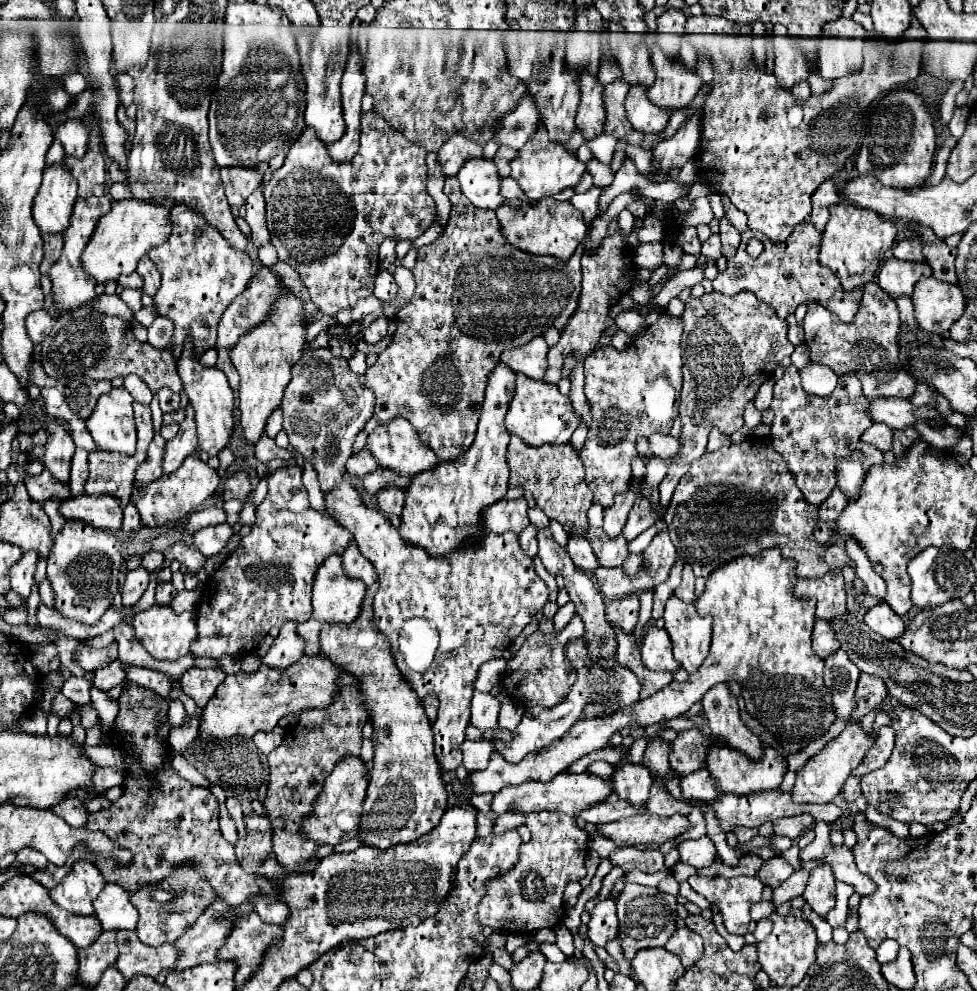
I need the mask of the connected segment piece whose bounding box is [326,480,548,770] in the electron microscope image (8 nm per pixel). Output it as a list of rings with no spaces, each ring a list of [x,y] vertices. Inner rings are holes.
[[[342,482],[336,492],[326,496],[326,508],[344,528],[348,528],[360,552],[374,564],[378,574],[378,592],[374,596],[376,628],[390,640],[396,666],[420,699],[436,694],[440,700],[438,718],[434,722],[436,760],[442,770],[456,770],[462,764],[460,746],[470,722],[470,698],[478,668],[494,658],[504,656],[518,634],[530,624],[548,600],[548,586],[536,574],[534,562],[520,552],[518,534],[492,534],[482,530],[476,540],[456,548],[444,556],[430,556],[424,548],[402,540],[386,516],[362,504],[350,482]],[[422,616],[438,626],[440,646],[434,662],[426,672],[408,670],[398,652],[400,624],[408,618]]]

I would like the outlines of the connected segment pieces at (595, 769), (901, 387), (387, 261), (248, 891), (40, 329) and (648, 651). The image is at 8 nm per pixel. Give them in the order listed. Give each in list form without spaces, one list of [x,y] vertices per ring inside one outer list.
[[[598,760],[598,762],[592,762],[590,766],[588,766],[588,772],[590,774],[598,774],[598,776],[610,776],[612,772],[614,772],[614,768],[608,764],[608,762],[604,762],[604,760]]]
[[[868,282],[864,286],[860,308],[850,324],[836,320],[834,312],[824,308],[820,302],[808,302],[808,312],[802,326],[806,332],[810,360],[832,368],[836,376],[856,376],[862,382],[862,392],[868,400],[876,396],[910,398],[914,394],[916,380],[898,360],[900,312],[894,298],[880,290],[876,282]]]
[[[386,238],[384,244],[380,244],[380,268],[388,268],[396,262],[396,244],[398,240]]]
[[[128,684],[118,698],[118,716],[116,732],[112,734],[114,744],[118,746],[124,758],[124,786],[122,796],[110,804],[110,808],[88,814],[84,828],[100,830],[120,848],[132,852],[130,864],[118,864],[114,858],[104,858],[96,852],[90,852],[86,844],[76,844],[64,866],[48,864],[44,868],[42,886],[54,888],[72,868],[78,858],[94,860],[104,880],[118,884],[128,892],[136,892],[142,884],[156,884],[168,876],[170,866],[192,860],[195,866],[201,866],[211,886],[214,886],[217,898],[227,904],[242,904],[248,896],[256,894],[252,884],[254,874],[248,874],[234,856],[234,848],[222,838],[218,828],[218,800],[216,796],[202,786],[194,786],[172,768],[170,746],[160,738],[160,720],[168,714],[168,700],[160,694],[138,686]]]
[[[36,310],[36,312],[32,312],[32,314],[28,316],[28,320],[26,320],[26,328],[28,328],[30,340],[32,340],[34,344],[44,342],[44,340],[48,338],[50,330],[52,330],[52,322],[54,322],[54,320],[50,318],[50,314],[48,314],[46,310]]]
[[[650,626],[642,640],[642,662],[648,670],[664,670],[674,672],[680,664],[676,664],[672,656],[672,642],[668,640],[668,632],[658,626]]]

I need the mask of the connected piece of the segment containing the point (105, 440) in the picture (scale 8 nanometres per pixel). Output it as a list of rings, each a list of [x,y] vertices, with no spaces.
[[[120,386],[100,396],[94,412],[86,420],[86,428],[92,434],[96,446],[108,452],[134,454],[136,452],[136,426],[132,414],[134,398]]]

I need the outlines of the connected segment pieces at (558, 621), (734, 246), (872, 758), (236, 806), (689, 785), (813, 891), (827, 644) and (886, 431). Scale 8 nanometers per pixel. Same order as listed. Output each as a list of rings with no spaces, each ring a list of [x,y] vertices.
[[[568,602],[568,604],[564,604],[564,606],[556,612],[556,616],[554,616],[554,632],[558,634],[558,632],[570,622],[572,616],[574,616],[574,604]]]
[[[726,216],[720,220],[720,238],[722,238],[722,256],[732,258],[740,246],[740,232],[730,224]]]
[[[882,726],[878,733],[878,738],[874,748],[868,752],[864,762],[856,768],[856,776],[864,776],[872,770],[880,770],[880,766],[889,759],[894,747],[895,733],[889,726]]]
[[[228,797],[225,800],[226,808],[229,812],[229,815],[236,824],[239,837],[242,838],[246,834],[246,825],[244,821],[244,815],[240,803],[237,799],[233,797]]]
[[[706,768],[684,776],[682,782],[680,782],[680,788],[682,788],[682,794],[686,798],[696,798],[696,800],[702,800],[706,804],[716,802],[720,798],[720,794],[722,794],[718,790],[716,780],[712,778],[712,774]]]
[[[822,864],[820,868],[812,870],[808,878],[808,886],[804,890],[804,898],[810,904],[812,912],[816,912],[820,918],[826,918],[828,910],[836,904],[836,892],[834,892],[834,874],[828,864]]]
[[[816,620],[814,622],[814,632],[812,632],[812,648],[820,658],[830,656],[840,648],[840,642],[834,638],[834,630],[826,620]]]
[[[874,422],[860,438],[862,442],[866,444],[872,444],[874,448],[880,448],[882,452],[890,450],[892,446],[892,428],[888,428],[886,424],[880,424],[880,422]]]

